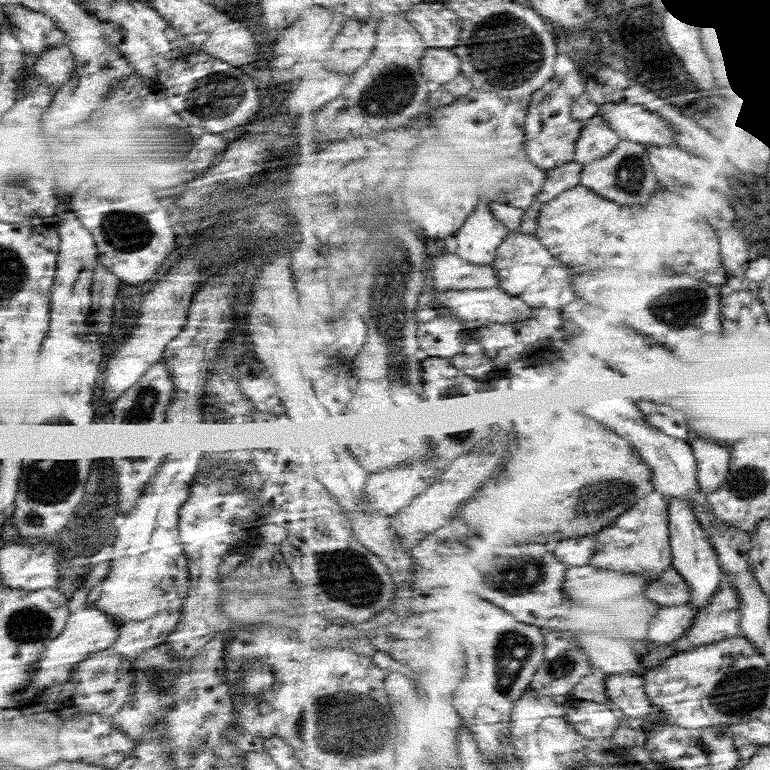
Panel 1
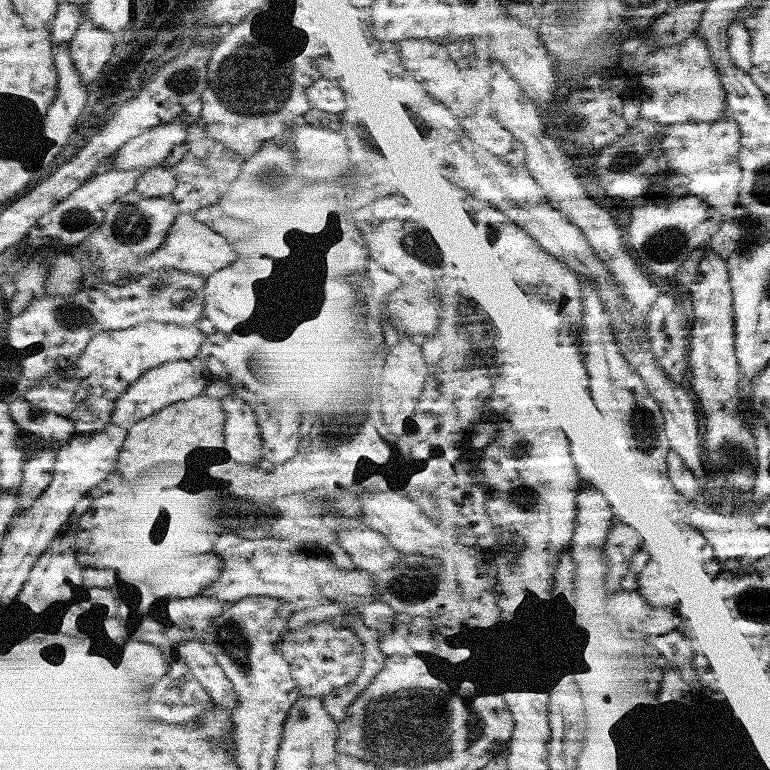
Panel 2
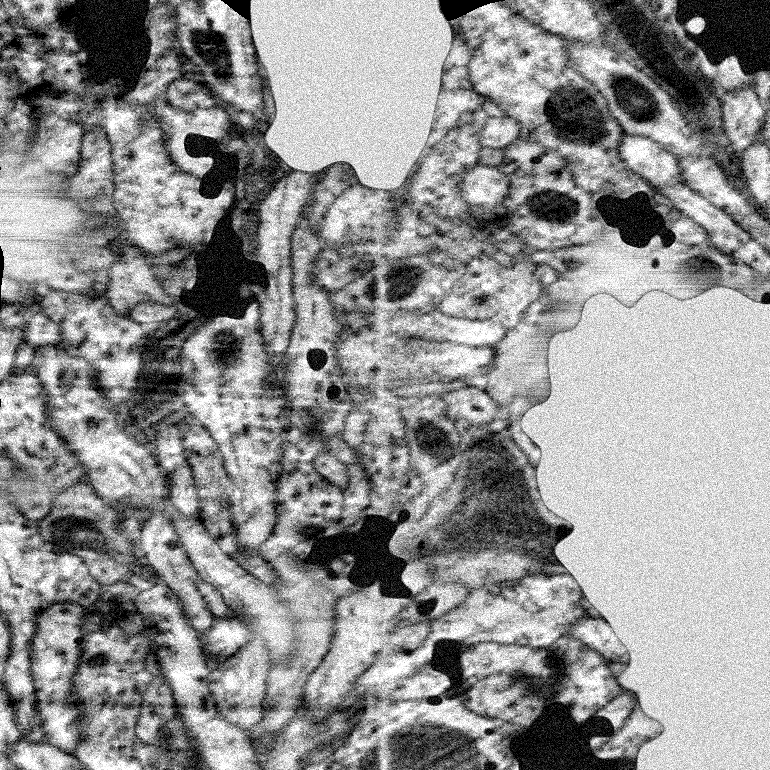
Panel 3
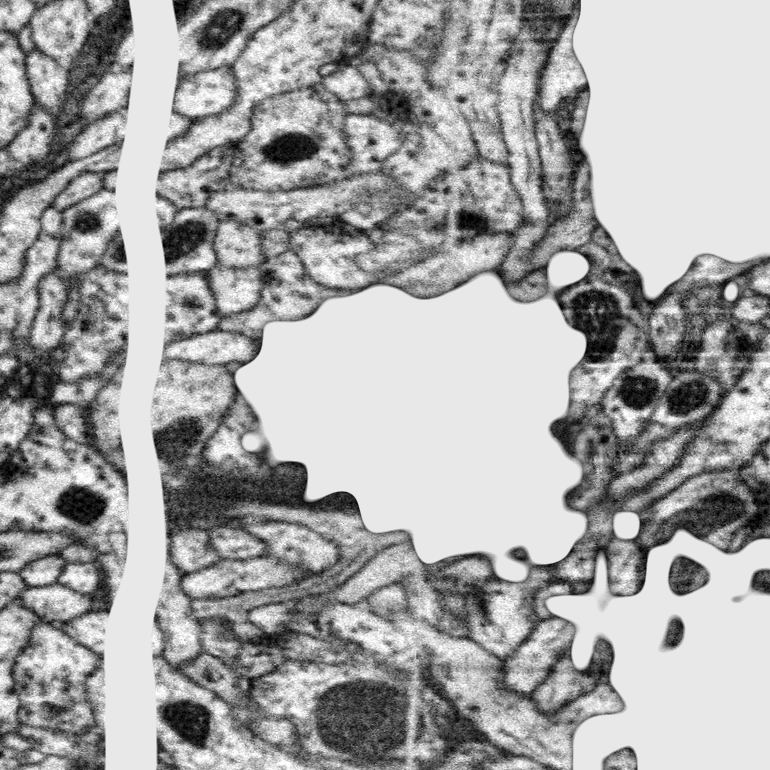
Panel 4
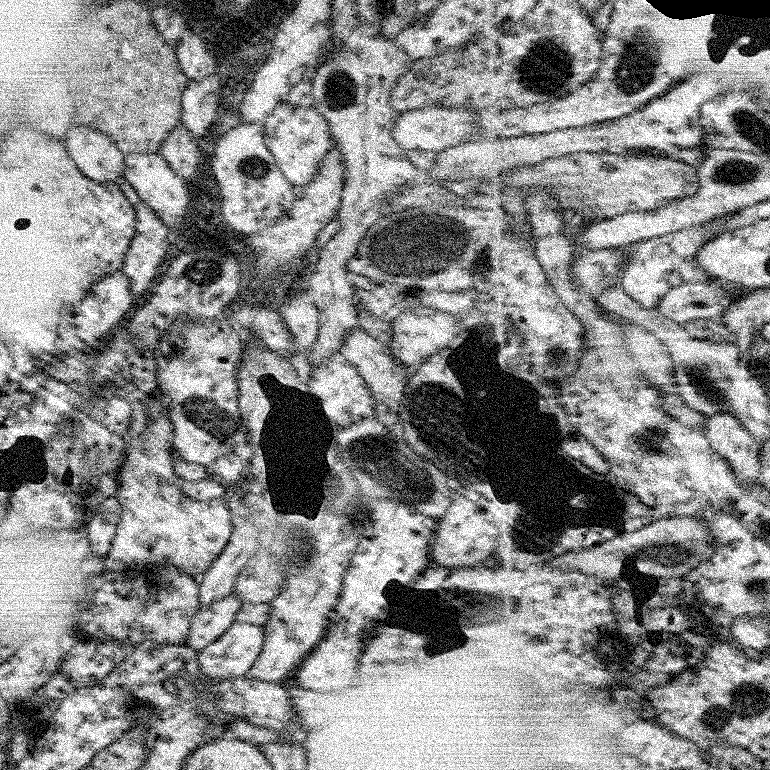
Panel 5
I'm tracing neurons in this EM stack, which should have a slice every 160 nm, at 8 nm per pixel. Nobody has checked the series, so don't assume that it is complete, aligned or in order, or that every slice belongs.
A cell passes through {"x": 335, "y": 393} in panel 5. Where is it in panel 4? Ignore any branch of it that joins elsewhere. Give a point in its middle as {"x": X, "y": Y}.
{"x": 236, "y": 290}

